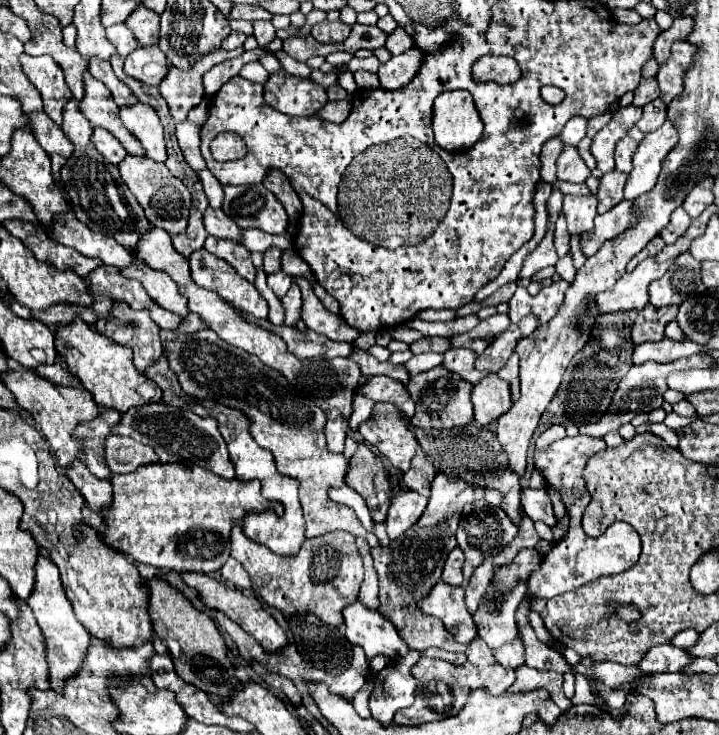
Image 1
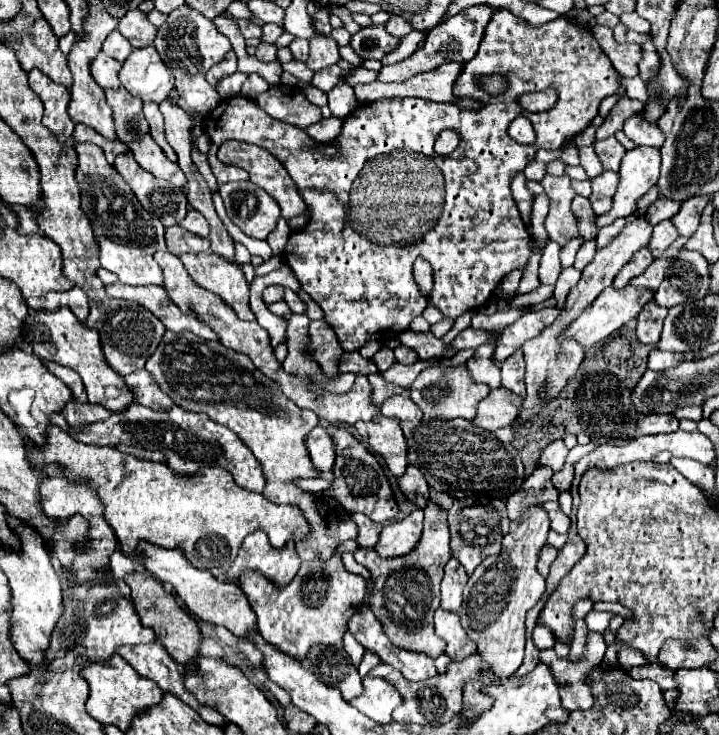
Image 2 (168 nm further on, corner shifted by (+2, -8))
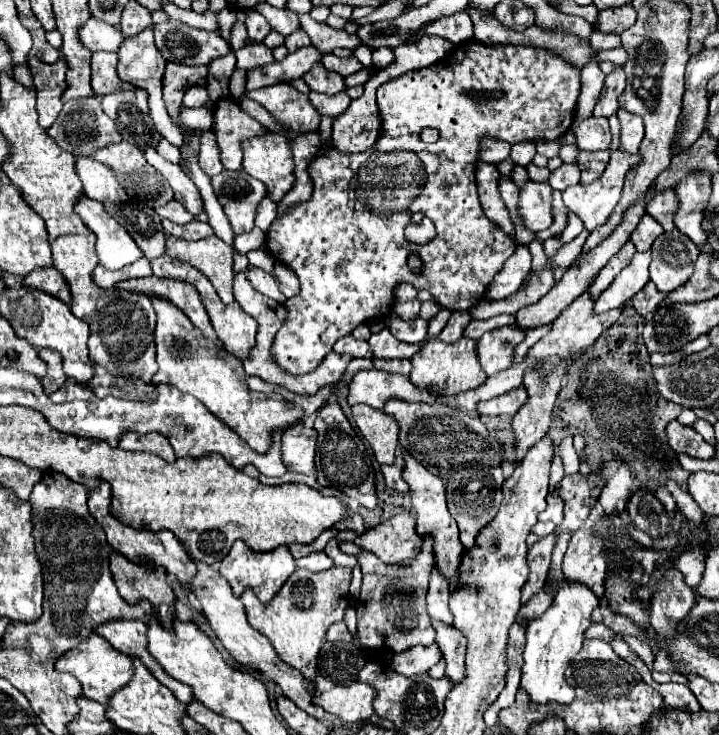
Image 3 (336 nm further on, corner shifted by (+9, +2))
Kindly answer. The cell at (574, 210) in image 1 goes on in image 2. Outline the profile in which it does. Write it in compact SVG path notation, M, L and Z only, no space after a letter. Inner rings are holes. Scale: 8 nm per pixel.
M563 174L559 178L555 176L545 176L541 180L541 186L545 188L545 194L549 196L549 214L545 218L545 230L549 234L549 240L557 244L567 244L573 236L577 236L577 226L575 226L575 216L571 212L571 200L573 200L573 190L571 190L571 180Z

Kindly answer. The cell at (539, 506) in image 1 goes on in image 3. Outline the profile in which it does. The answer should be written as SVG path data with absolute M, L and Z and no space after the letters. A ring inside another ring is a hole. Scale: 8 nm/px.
M548 494L548 508L538 516L540 522L554 522L556 526L562 522L562 498L558 494Z

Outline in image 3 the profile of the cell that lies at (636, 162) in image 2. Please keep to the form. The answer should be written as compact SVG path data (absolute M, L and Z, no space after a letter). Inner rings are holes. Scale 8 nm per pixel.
M614 150L612 152L612 158L610 158L610 162L608 162L608 166L606 166L606 172L602 174L602 178L598 178L598 180L594 180L594 184L576 184L576 186L570 186L562 196L564 196L564 204L568 206L568 210L572 210L582 222L584 222L584 228L588 230L588 232L592 232L596 226L600 226L600 224L604 224L606 220L608 220L608 216L610 216L610 212L614 210L614 204L618 202L618 196L620 196L620 192L622 192L622 184L624 184L624 178L626 178L626 174L634 168L634 166L638 166L642 162L642 156L640 156L640 152L636 152L636 154L628 154L628 152L618 152L618 150Z

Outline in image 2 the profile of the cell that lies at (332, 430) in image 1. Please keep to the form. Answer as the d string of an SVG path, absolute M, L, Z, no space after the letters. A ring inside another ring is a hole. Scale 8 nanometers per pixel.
M317 426L313 432L305 436L305 446L309 450L313 466L317 466L319 472L327 472L333 468L333 462L335 462L333 442L331 442L331 436L321 426Z

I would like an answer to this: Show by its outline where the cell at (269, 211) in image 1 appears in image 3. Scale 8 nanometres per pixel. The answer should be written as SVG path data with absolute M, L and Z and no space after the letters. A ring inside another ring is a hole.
M222 170L212 178L214 192L236 234L250 232L258 214L258 204L266 198L266 186L250 178L244 170Z

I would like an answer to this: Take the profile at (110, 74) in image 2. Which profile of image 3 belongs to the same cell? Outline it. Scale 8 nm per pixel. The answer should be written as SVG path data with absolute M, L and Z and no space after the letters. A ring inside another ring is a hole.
M94 52L92 54L92 88L98 96L132 88L130 84L122 82L116 74L116 54L114 52Z

